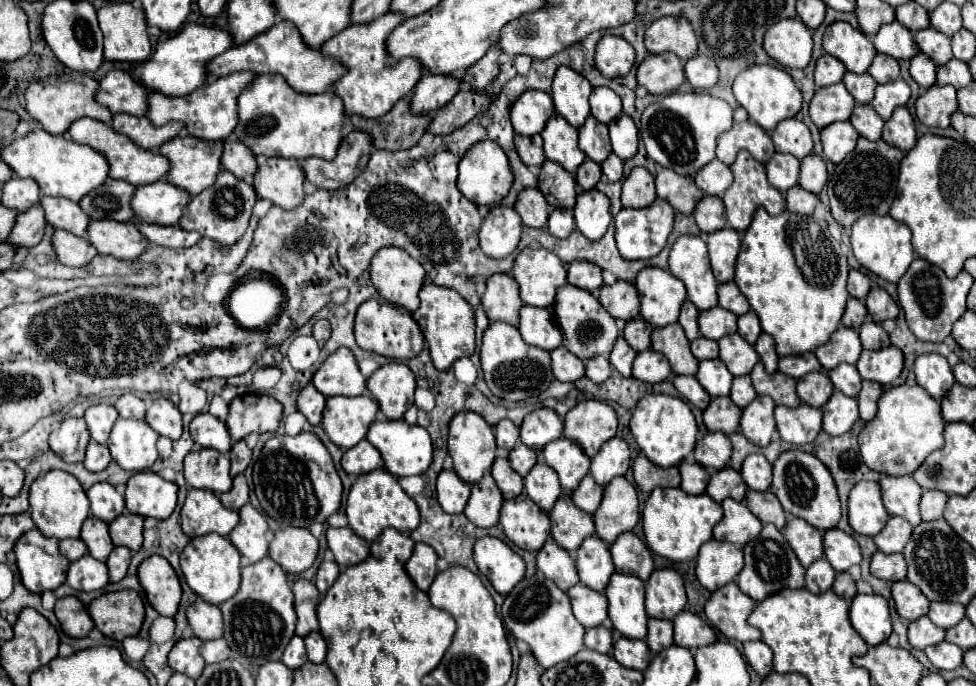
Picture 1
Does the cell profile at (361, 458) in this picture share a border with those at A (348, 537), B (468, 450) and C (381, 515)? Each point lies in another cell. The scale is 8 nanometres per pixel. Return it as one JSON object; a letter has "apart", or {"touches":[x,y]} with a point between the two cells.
{"A":"apart","B":"apart","C":{"touches":[368,471]}}

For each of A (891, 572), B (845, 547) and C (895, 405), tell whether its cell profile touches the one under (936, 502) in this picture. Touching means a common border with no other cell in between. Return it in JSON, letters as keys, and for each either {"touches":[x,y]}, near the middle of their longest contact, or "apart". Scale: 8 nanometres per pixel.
{"A":"apart","B":"apart","C":"apart"}

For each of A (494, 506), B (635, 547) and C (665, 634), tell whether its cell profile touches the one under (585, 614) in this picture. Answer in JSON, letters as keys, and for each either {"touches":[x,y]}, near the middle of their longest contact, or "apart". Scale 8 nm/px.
{"A":"apart","B":"apart","C":"apart"}

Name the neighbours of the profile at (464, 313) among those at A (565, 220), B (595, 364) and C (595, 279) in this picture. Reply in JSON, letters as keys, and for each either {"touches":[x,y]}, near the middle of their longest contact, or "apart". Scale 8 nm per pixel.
{"A":"apart","B":"apart","C":"apart"}

